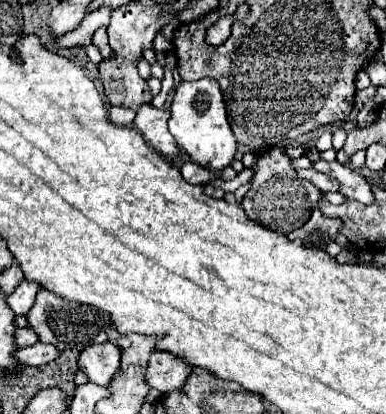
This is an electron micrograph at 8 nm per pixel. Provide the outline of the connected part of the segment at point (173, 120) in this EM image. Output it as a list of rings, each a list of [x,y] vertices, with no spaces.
[[[199,79],[191,83],[181,81],[169,111],[169,133],[175,137],[179,149],[193,159],[193,163],[207,171],[223,171],[231,165],[237,153],[237,141],[229,127],[223,95],[215,79]]]

